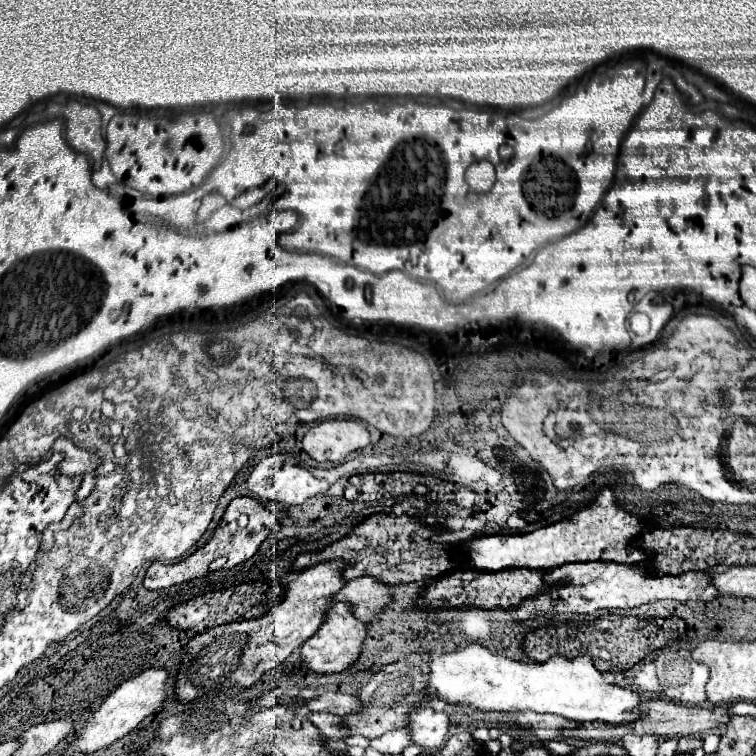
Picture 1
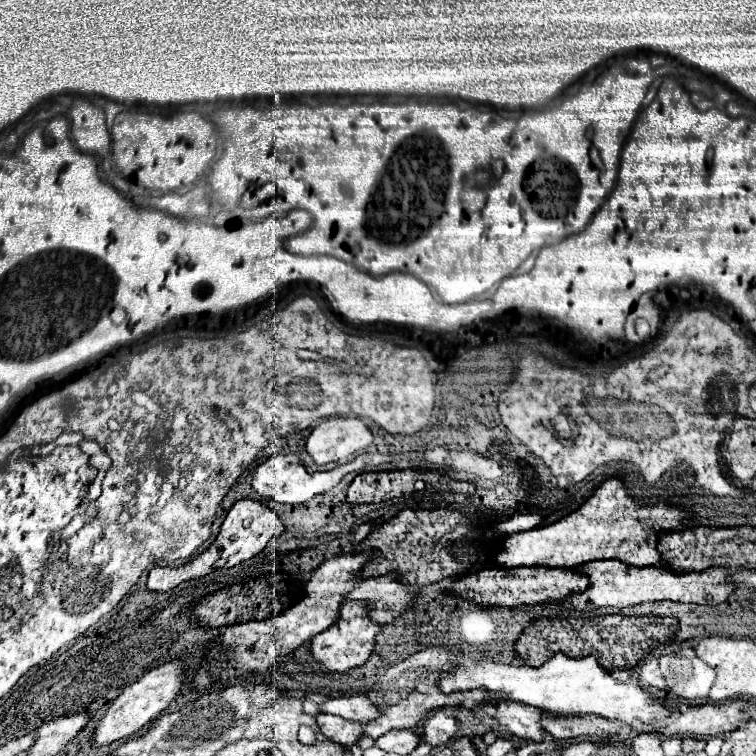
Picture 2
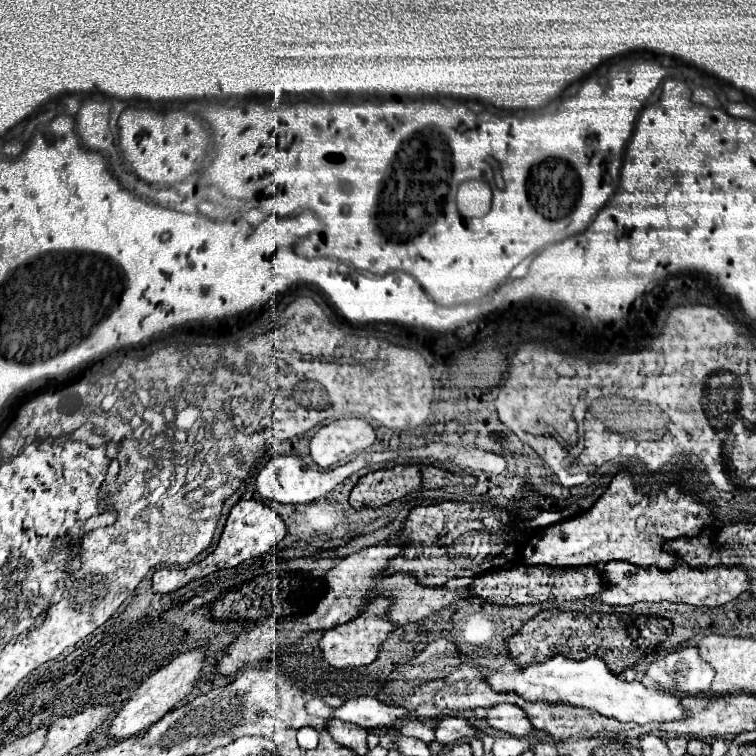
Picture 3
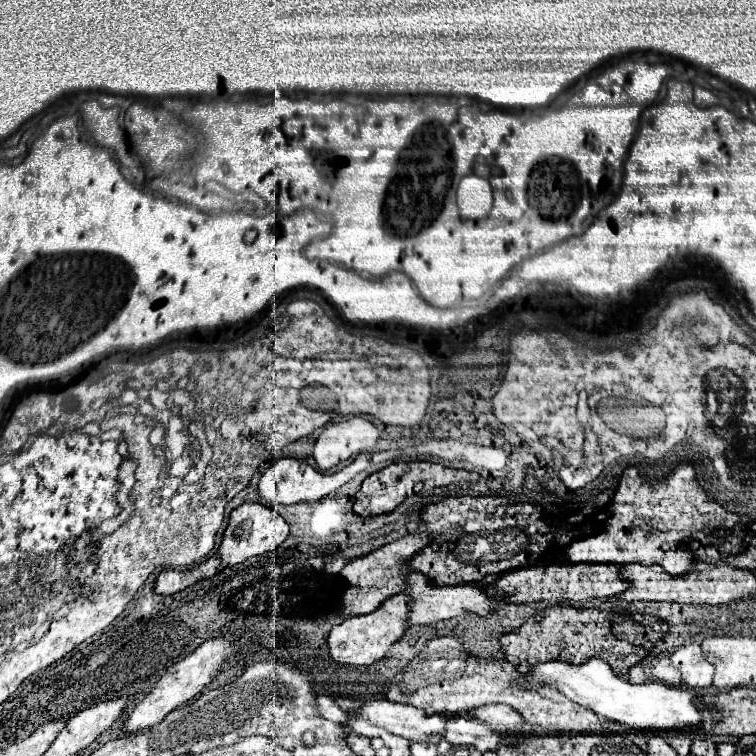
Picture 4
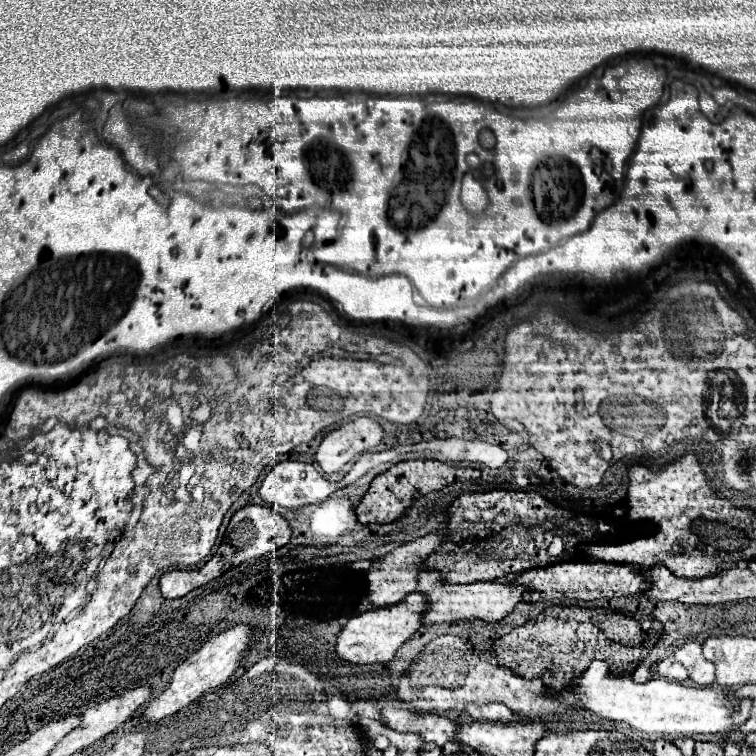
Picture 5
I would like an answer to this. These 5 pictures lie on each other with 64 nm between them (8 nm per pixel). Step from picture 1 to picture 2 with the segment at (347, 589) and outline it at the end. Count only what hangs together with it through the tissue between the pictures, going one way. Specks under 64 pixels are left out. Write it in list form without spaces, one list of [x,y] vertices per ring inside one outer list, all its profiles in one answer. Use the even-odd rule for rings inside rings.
[[[378,576],[378,578],[364,578],[350,590],[344,598],[346,600],[362,600],[372,610],[368,612],[372,622],[386,624],[404,610],[408,610],[408,602],[414,600],[414,588],[404,586],[396,580],[396,576]]]

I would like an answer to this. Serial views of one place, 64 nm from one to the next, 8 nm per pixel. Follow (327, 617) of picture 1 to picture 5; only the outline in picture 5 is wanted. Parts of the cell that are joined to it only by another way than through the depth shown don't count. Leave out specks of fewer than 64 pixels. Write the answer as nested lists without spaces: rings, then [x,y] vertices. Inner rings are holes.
[[[412,592],[398,604],[352,616],[336,636],[336,654],[342,660],[354,664],[376,664],[376,662],[392,660],[394,652],[420,628],[422,610],[424,610],[424,596]]]

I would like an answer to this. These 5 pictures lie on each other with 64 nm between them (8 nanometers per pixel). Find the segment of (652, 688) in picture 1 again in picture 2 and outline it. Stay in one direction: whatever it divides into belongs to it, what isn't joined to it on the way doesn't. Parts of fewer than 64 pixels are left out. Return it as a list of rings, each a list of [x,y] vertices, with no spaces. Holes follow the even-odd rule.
[[[650,659],[646,661],[640,671],[640,680],[644,680],[646,688],[653,686],[658,689],[665,689],[667,684],[663,679],[659,670],[659,664],[657,659]]]

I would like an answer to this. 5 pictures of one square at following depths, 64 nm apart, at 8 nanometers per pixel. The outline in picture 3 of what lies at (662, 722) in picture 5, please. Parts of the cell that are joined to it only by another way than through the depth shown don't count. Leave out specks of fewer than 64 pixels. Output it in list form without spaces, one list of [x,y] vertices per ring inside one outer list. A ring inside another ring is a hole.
[[[558,654],[542,664],[530,664],[526,668],[516,668],[512,672],[488,670],[486,682],[494,692],[514,692],[528,702],[550,702],[550,704],[562,702],[576,708],[588,708],[620,722],[648,724],[648,722],[670,722],[686,716],[686,710],[682,708],[678,696],[664,690],[646,688],[642,682],[618,680],[598,656],[588,656],[586,660],[570,660]]]

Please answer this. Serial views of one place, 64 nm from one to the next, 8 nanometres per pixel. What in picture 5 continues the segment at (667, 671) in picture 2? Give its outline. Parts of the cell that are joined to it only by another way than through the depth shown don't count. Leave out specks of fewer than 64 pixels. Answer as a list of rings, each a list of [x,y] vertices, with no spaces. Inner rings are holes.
[[[688,642],[674,652],[674,658],[688,670],[688,680],[700,688],[714,684],[714,666],[702,656],[698,642]]]

